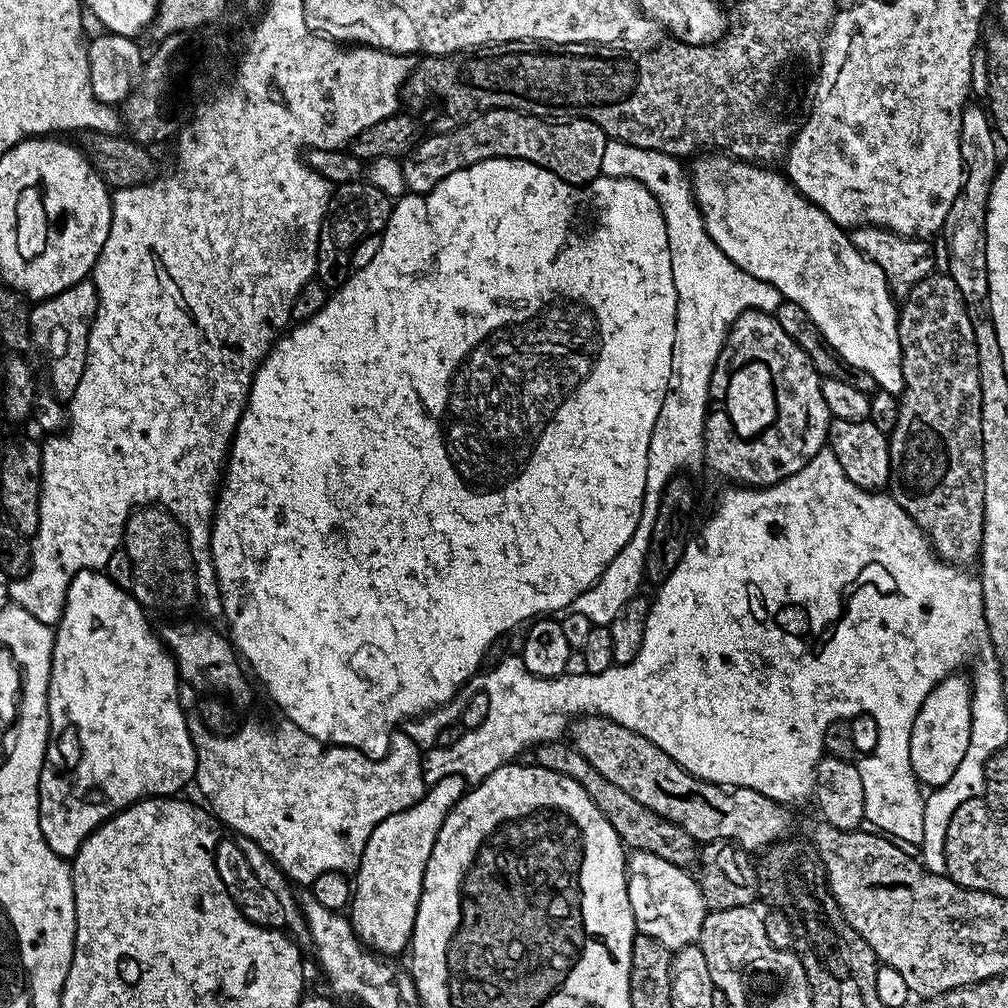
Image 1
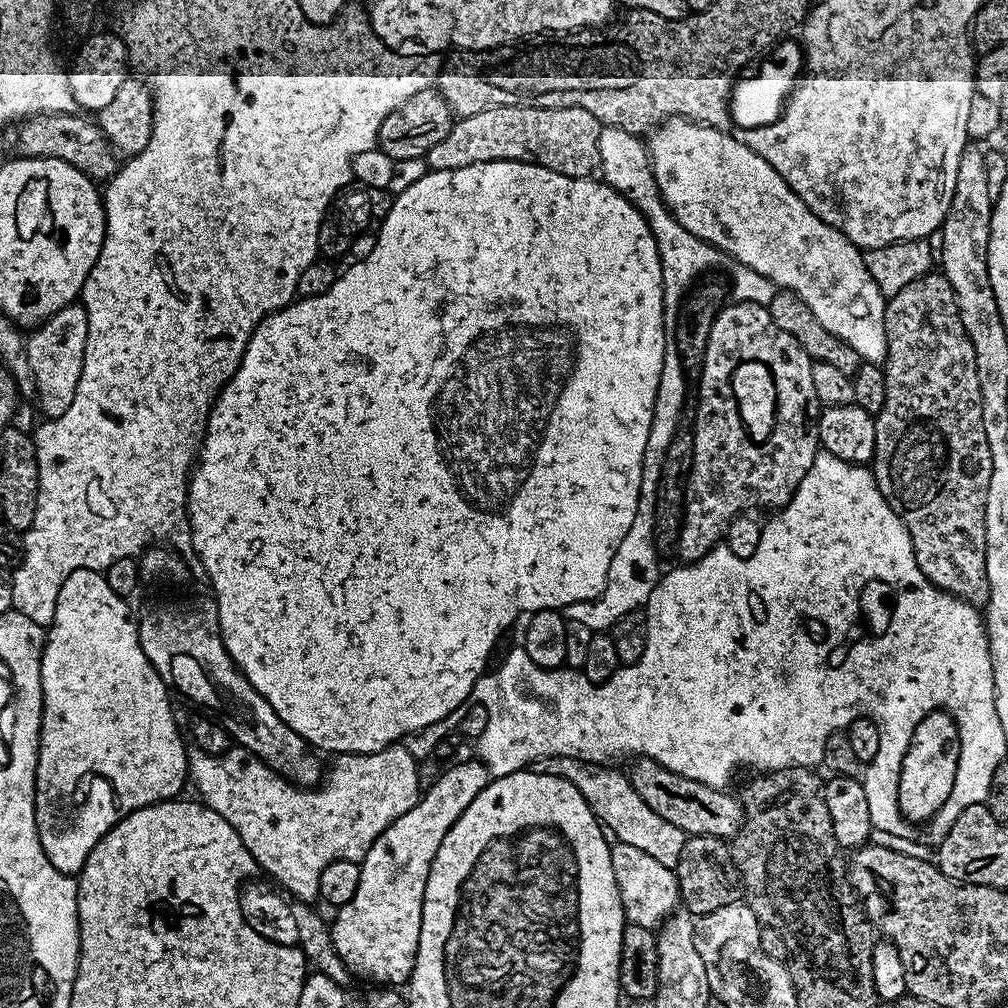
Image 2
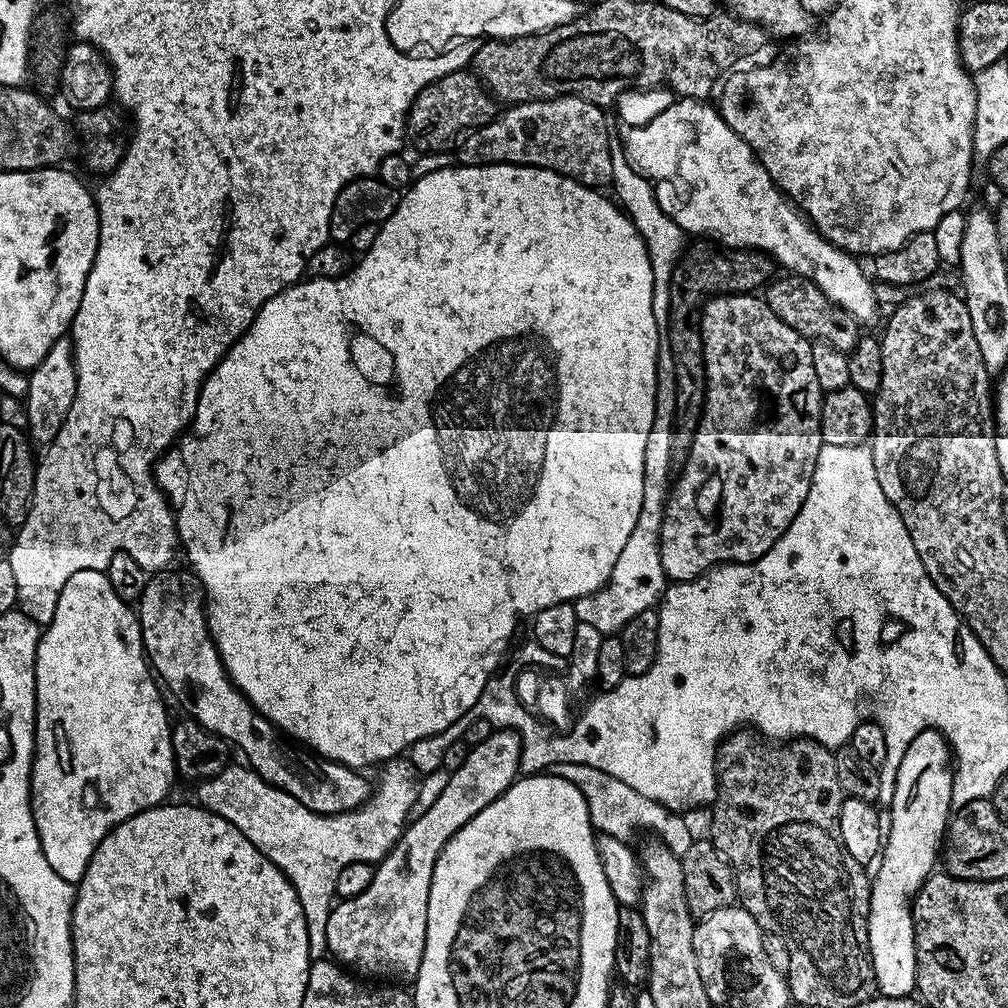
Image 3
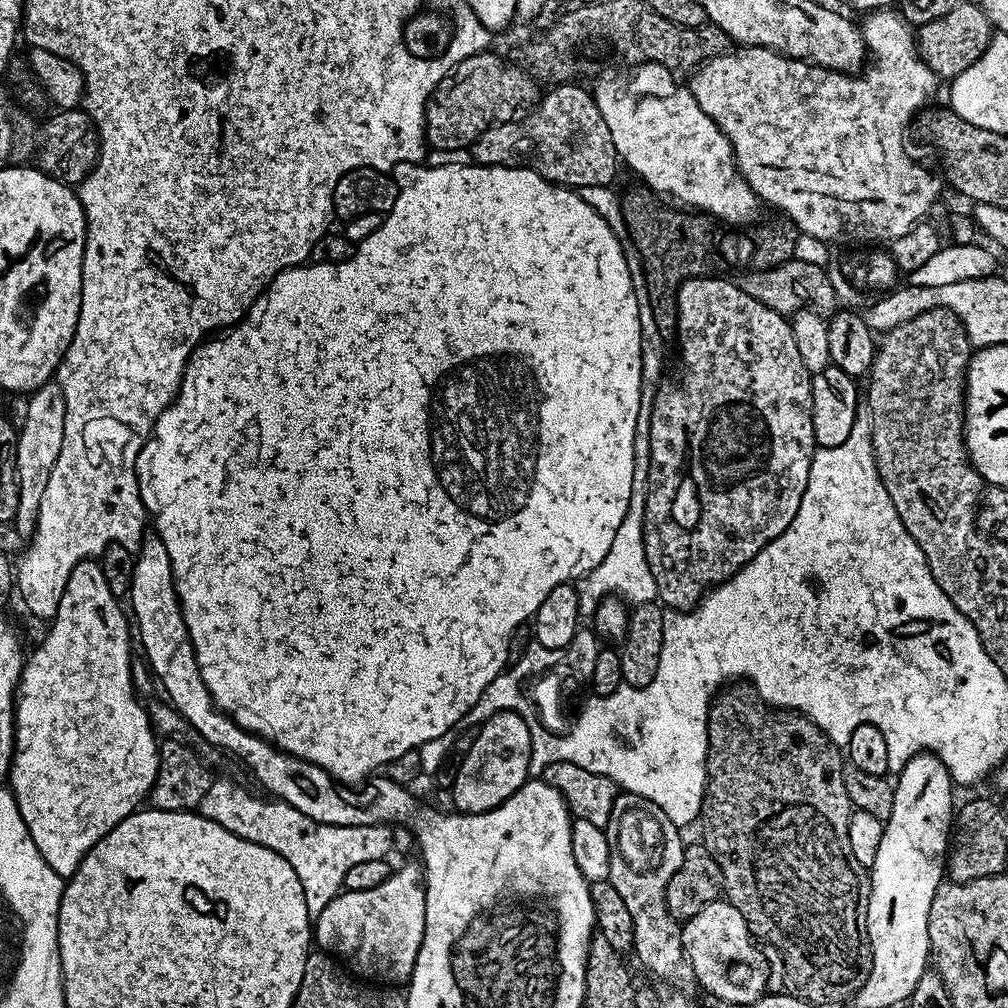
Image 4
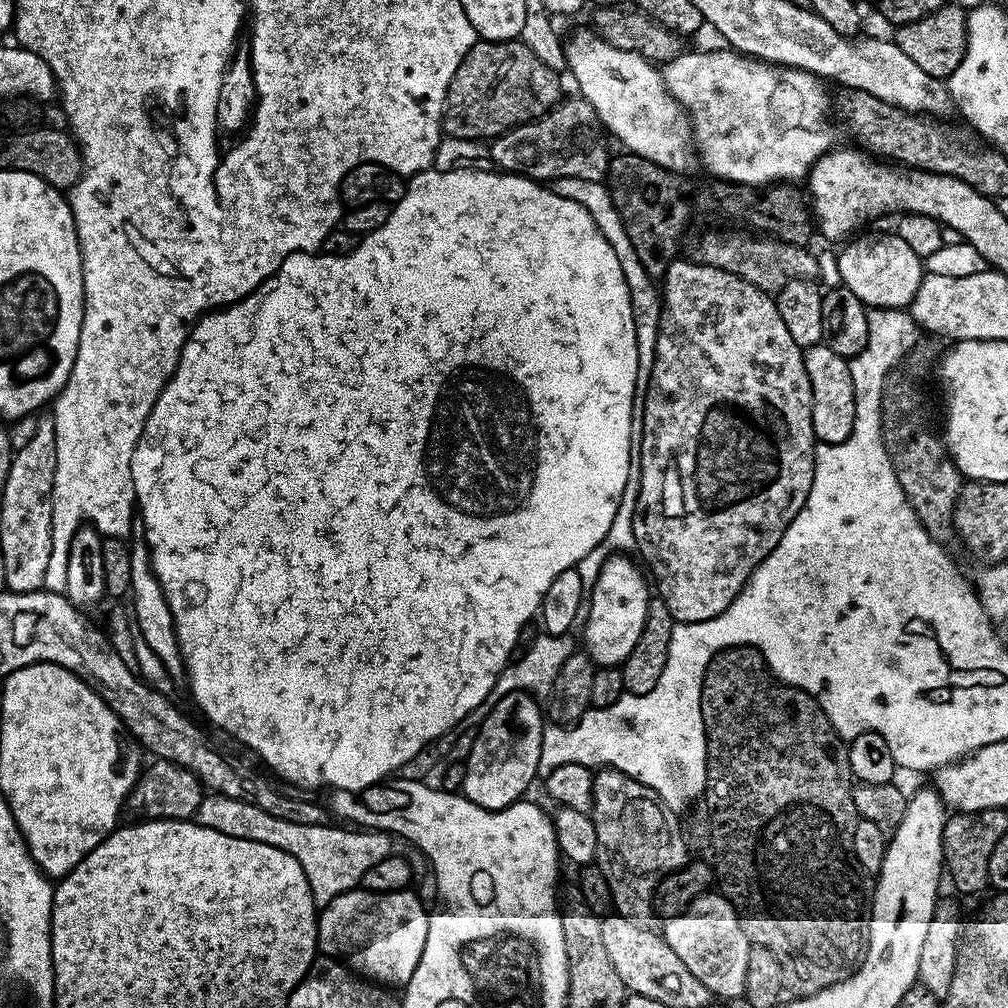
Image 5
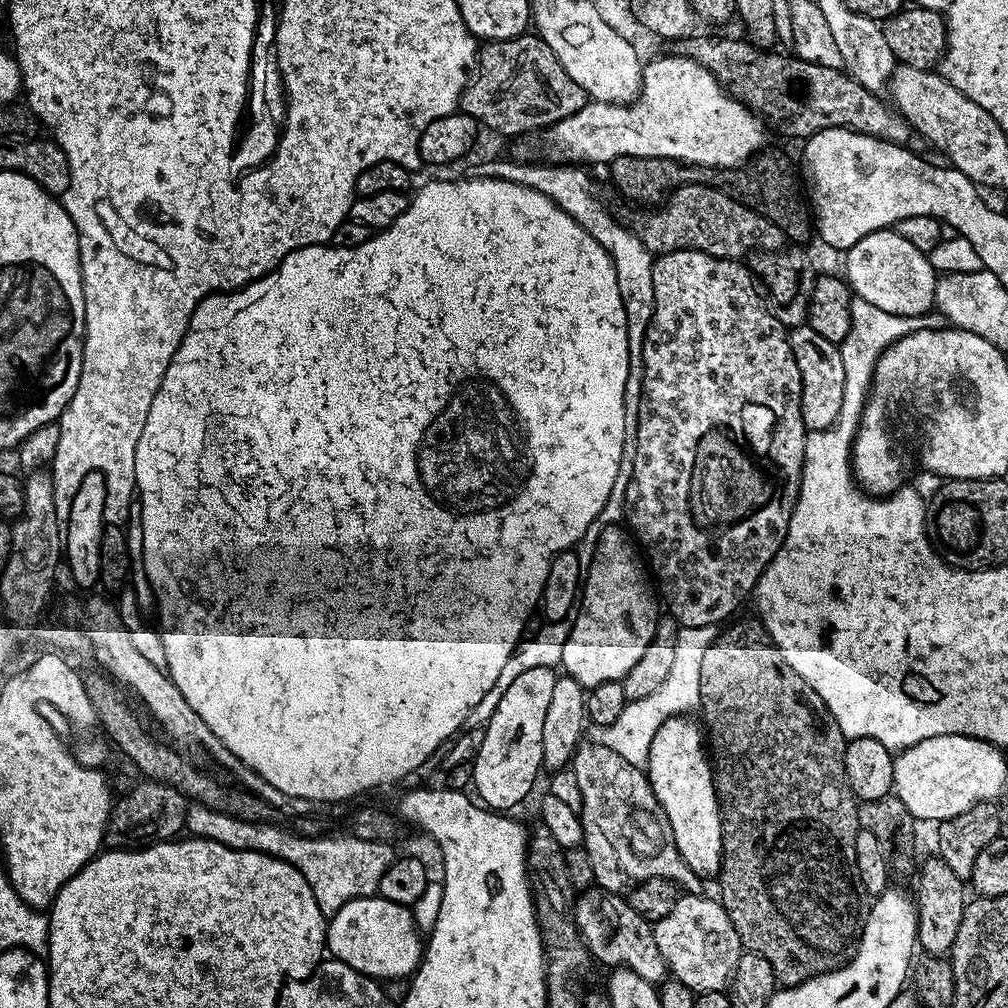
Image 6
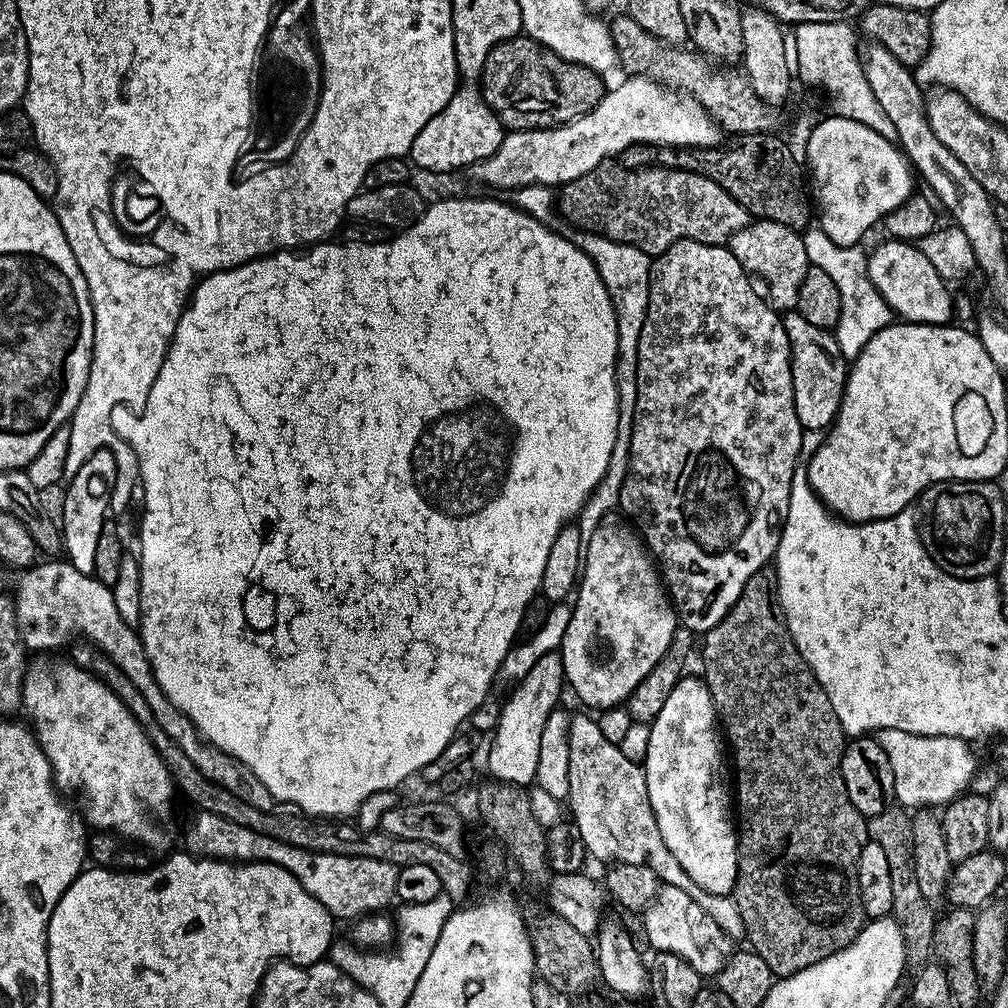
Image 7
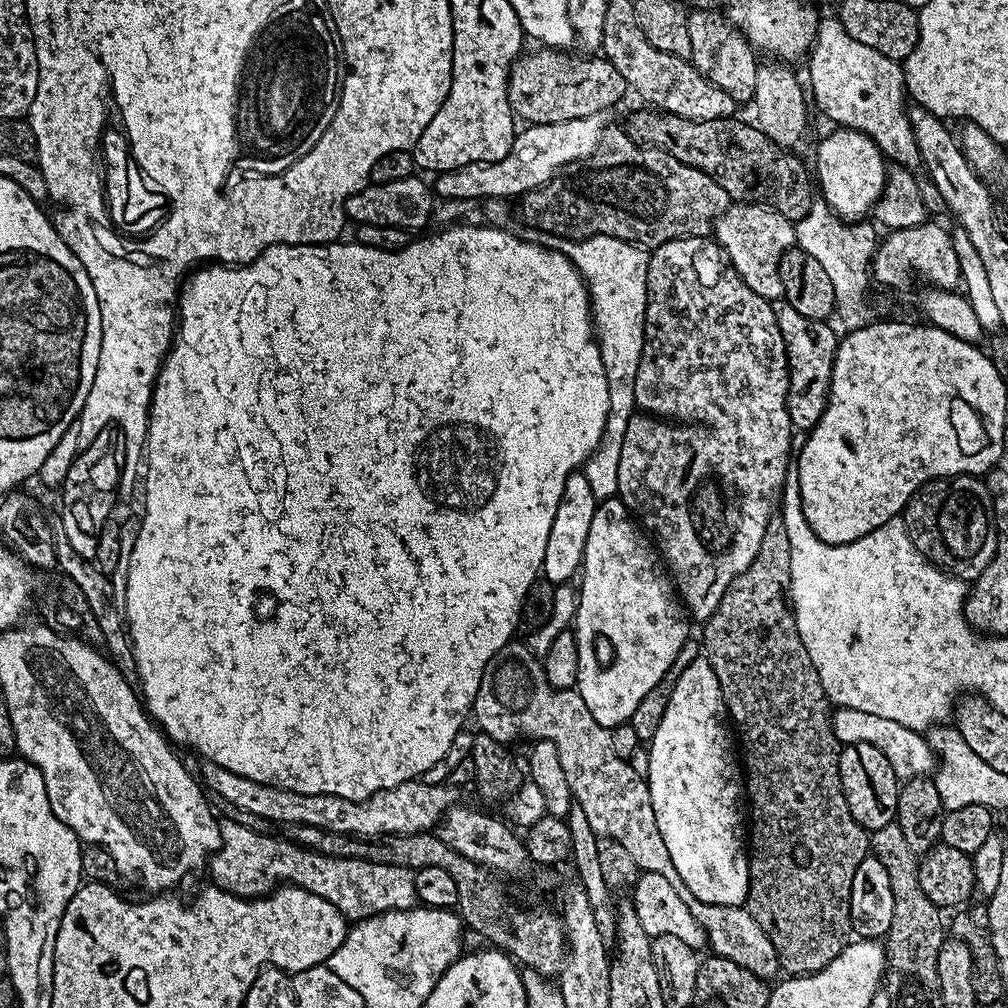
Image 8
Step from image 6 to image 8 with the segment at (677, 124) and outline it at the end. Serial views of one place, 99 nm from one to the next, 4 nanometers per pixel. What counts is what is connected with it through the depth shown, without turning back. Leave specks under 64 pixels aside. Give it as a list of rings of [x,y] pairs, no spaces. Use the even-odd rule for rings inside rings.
[[[587,116],[586,118],[574,118],[570,122],[554,122],[553,124],[528,124],[524,129],[517,131],[516,141],[512,143],[510,154],[498,162],[489,164],[467,164],[458,166],[454,170],[446,170],[435,177],[434,192],[441,200],[474,200],[481,202],[486,199],[519,198],[524,193],[541,188],[546,182],[556,177],[556,173],[585,160],[590,154],[594,154],[598,146],[602,131],[600,116]]]

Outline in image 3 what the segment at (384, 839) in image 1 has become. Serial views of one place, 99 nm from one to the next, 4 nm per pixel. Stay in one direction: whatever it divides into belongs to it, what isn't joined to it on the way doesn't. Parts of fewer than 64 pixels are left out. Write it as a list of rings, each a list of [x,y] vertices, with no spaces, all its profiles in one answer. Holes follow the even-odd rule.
[[[492,730],[485,740],[480,740],[469,747],[462,766],[451,772],[444,784],[444,789],[432,800],[432,805],[403,829],[402,835],[384,859],[375,865],[375,872],[368,888],[352,899],[341,899],[335,905],[326,922],[328,951],[341,965],[347,966],[353,973],[364,976],[377,976],[380,982],[415,981],[422,954],[426,946],[426,922],[428,921],[428,899],[436,859],[446,846],[446,842],[474,814],[478,814],[494,798],[498,798],[518,778],[520,772],[520,737],[511,730]]]

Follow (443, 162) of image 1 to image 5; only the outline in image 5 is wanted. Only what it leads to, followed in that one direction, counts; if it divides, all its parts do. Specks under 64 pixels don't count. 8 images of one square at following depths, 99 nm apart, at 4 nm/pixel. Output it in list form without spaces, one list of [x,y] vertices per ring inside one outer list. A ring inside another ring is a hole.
[[[583,98],[575,99],[561,99],[546,115],[495,137],[490,144],[490,157],[495,167],[537,182],[551,182],[558,178],[603,181],[608,174],[609,137],[594,106]]]

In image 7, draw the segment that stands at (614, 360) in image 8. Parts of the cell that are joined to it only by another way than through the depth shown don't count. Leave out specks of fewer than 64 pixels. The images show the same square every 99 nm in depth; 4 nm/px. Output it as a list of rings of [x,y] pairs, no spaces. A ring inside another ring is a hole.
[[[568,226],[563,229],[564,235],[570,242],[574,242],[574,246],[578,246],[585,254],[594,262],[594,266],[598,266],[598,270],[602,274],[602,282],[606,282],[606,290],[610,294],[610,298],[614,302],[614,310],[618,318],[618,326],[620,327],[620,337],[618,338],[618,354],[620,357],[616,360],[616,385],[618,386],[618,394],[620,395],[620,417],[618,418],[618,438],[614,438],[614,454],[610,454],[610,466],[606,466],[606,474],[602,474],[602,482],[598,482],[598,486],[591,494],[588,495],[588,501],[584,503],[584,507],[580,510],[578,517],[578,527],[580,529],[580,543],[586,546],[589,542],[590,535],[597,529],[598,522],[602,522],[602,518],[613,515],[620,507],[620,491],[622,490],[622,482],[626,478],[626,470],[628,469],[628,455],[630,454],[630,434],[632,433],[632,419],[634,418],[634,406],[636,405],[636,395],[638,394],[638,386],[636,385],[636,367],[638,366],[638,338],[641,336],[642,322],[646,318],[646,310],[649,304],[649,286],[650,286],[650,270],[652,269],[652,258],[645,254],[644,251],[638,250],[629,244],[623,244],[617,240],[611,240],[605,236],[600,236],[597,232],[586,232],[575,226]]]

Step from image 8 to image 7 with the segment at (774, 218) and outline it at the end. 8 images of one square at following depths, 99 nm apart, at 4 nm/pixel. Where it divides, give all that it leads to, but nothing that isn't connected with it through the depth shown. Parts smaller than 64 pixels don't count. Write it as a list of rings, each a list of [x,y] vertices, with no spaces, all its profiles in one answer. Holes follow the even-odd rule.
[[[756,218],[742,230],[738,230],[738,234],[731,236],[726,247],[732,251],[734,258],[738,258],[745,272],[753,277],[761,276],[768,283],[766,299],[777,312],[783,314],[795,309],[802,278],[806,278],[806,270],[810,266],[804,237],[797,229],[782,222]]]

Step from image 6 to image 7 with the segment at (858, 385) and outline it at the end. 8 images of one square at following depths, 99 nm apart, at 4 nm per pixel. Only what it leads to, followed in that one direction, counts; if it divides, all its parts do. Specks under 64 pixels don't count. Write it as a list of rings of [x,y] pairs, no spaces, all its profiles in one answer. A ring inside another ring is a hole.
[[[818,226],[809,227],[803,233],[803,237],[809,265],[826,270],[834,286],[838,286],[838,294],[842,298],[842,310],[834,329],[834,335],[838,342],[838,350],[842,350],[844,357],[855,358],[862,350],[862,346],[866,346],[866,342],[870,342],[870,338],[878,334],[878,330],[893,323],[894,313],[882,298],[882,294],[878,294],[874,282],[870,282],[868,258],[863,247],[838,246],[830,242],[830,238]]]

